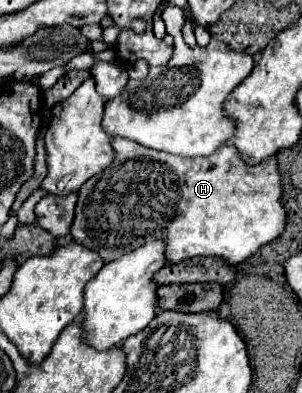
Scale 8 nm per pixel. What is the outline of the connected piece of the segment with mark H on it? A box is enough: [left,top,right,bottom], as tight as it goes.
[70,137,286,265]

